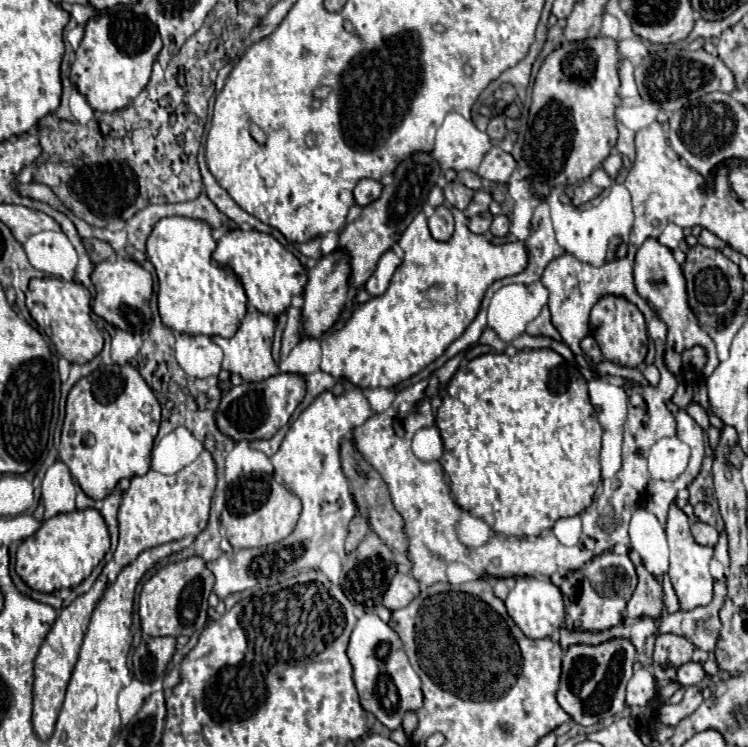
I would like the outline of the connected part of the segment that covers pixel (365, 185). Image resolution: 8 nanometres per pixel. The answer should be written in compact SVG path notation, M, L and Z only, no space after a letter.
M362 179L358 181L358 185L354 187L354 201L364 207L372 201L376 201L382 193L382 183L376 181L376 179Z

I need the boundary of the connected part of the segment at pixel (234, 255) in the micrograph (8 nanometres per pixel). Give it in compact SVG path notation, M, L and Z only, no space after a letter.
M232 229L218 241L212 259L220 265L230 267L238 275L244 285L248 303L266 315L278 315L286 311L290 307L292 297L300 295L308 281L302 263L288 249L284 249L270 233Z

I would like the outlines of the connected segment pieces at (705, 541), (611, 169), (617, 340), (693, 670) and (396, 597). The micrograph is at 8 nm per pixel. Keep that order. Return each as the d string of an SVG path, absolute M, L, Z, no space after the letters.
M696 521L696 523L692 525L692 537L694 537L694 541L700 543L700 545L714 547L716 541L718 541L718 531L716 531L716 527L712 527L712 525L706 525L706 523Z
M612 151L612 153L610 153L606 159L604 159L602 167L608 171L608 175L610 175L610 177L616 177L618 169L622 167L622 155L620 155L618 151Z
M604 297L600 299L590 317L590 333L596 339L602 355L620 365L620 367L638 367L648 353L648 335L646 335L646 323L642 313L636 305L626 301L624 297Z
M690 661L690 663L684 663L684 667L680 667L674 681L680 683L682 687L690 687L690 685L698 685L704 677L706 677L706 671L702 669L702 665Z
M396 573L384 595L384 607L388 607L390 611L406 607L418 593L420 593L418 581L412 575Z

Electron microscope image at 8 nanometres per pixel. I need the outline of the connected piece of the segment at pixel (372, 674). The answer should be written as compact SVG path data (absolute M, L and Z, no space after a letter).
M366 613L358 619L356 629L350 637L348 657L354 667L354 683L360 695L360 705L370 711L384 727L388 727L390 731L398 729L402 717L408 711L418 711L422 707L420 677L412 669L396 631L378 615Z

